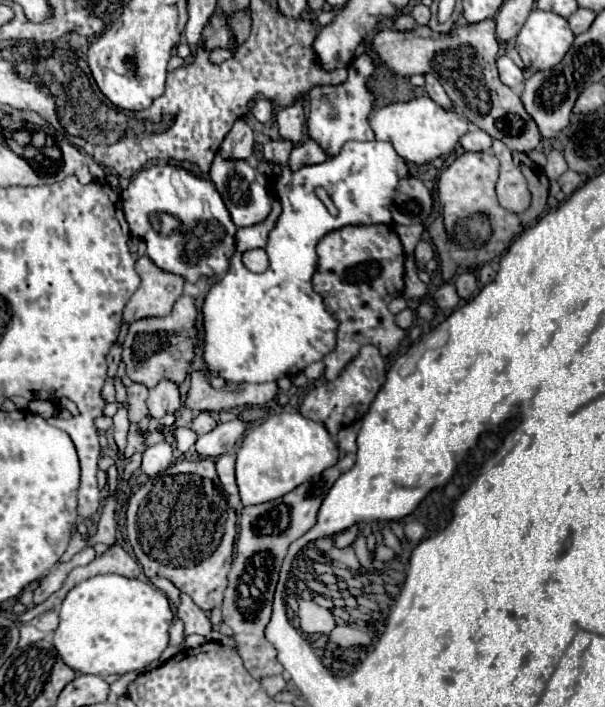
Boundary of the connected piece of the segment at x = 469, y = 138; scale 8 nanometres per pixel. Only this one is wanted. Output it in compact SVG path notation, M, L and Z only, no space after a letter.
M472 129L462 135L460 145L466 151L488 151L492 147L492 137L488 133L484 133L482 129Z

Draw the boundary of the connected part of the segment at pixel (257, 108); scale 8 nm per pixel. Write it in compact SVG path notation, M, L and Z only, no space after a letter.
M258 99L258 101L254 101L252 113L254 113L254 117L256 117L260 123L266 123L266 121L270 121L270 117L272 117L272 103L270 103L268 99Z

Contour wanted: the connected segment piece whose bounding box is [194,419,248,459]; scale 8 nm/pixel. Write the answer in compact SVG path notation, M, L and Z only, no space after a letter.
M234 419L228 423L218 423L218 427L206 435L200 435L194 451L200 457L210 457L216 459L224 453L230 453L234 449L234 445L244 437L244 429L248 423L244 423L242 419Z

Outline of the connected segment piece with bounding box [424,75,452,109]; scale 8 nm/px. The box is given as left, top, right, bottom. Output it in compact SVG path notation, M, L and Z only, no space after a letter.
M424 75L424 79L426 79L426 83L424 83L424 91L428 93L428 97L430 97L432 101L440 103L440 107L444 107L444 109L452 109L452 101L448 99L448 95L446 95L444 87L440 85L440 81L438 81L434 75Z

